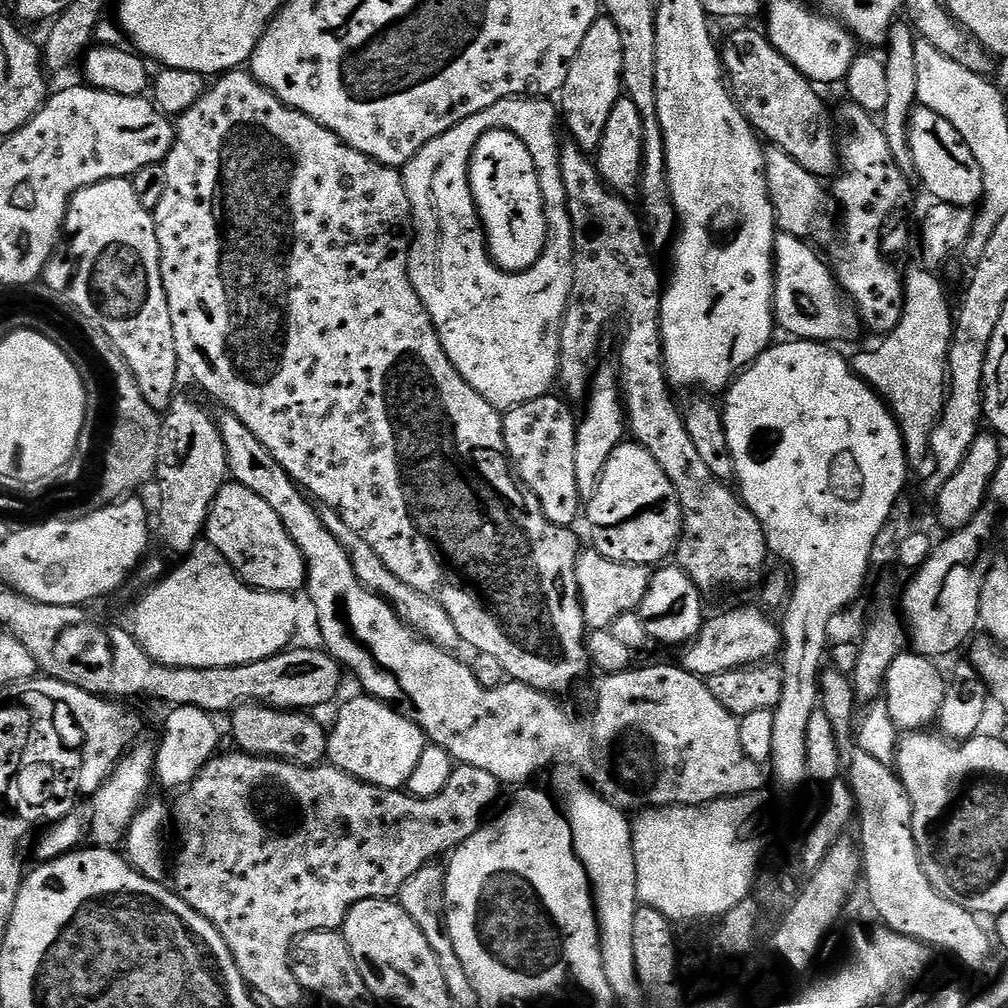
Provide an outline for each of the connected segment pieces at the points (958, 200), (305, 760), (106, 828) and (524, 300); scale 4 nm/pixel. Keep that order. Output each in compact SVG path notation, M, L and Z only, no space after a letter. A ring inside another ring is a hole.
M917 107L912 113L909 140L915 173L920 174L924 188L933 196L933 201L959 208L972 208L983 201L982 166L978 166L978 158L970 154L970 146L962 142L962 134L958 134L958 130L954 130L954 126L950 126L942 114Z
M255 702L241 704L230 716L235 747L251 756L274 756L292 764L319 765L328 755L328 732L312 716L315 715L304 710L270 708Z
M133 747L124 759L116 765L111 776L100 785L91 797L90 803L90 840L97 848L119 849L128 835L128 827L137 813L145 807L149 799L148 787L154 784L156 758L153 749Z
M513 98L502 102L494 102L494 106L486 106L486 110L478 110L478 114L470 114L470 118L462 118L462 122L458 122L458 126L450 126L450 130L446 130L446 134L438 134L438 138L432 138L430 142L426 142L426 146L422 146L422 150L418 150L418 154L414 154L412 161L409 164L405 164L402 169L404 185L412 207L412 227L414 229L412 251L408 253L410 282L418 294L418 298L422 298L422 302L434 322L436 332L446 350L446 358L450 358L450 362L454 362L454 370L458 370L458 374L462 374L462 378L466 378L466 382L470 382L470 386L474 386L474 390L478 390L478 394L482 394L482 398L486 398L486 402L490 402L490 406L501 410L516 408L534 398L542 398L549 395L553 391L560 375L558 329L563 321L564 311L568 308L568 299L572 293L572 283L574 282L574 266L572 265L574 262L574 230L572 229L572 219L568 213L566 186L563 185L563 178L560 177L558 161L562 140L561 137L556 137L556 124L558 128L558 108L551 99ZM499 128L504 131L512 131L526 144L526 149L530 150L530 154L533 155L534 166L540 176L540 183L543 184L545 216L548 219L548 240L545 242L544 252L538 258L536 264L524 272L504 271L490 257L488 245L485 243L485 232L480 221L479 210L476 208L474 194L471 192L471 186L468 183L469 160L475 149L475 144L488 131L498 130Z

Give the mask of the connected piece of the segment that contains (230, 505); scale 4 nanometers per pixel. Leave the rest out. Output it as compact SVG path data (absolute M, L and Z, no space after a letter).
M229 482L218 490L208 515L206 539L230 562L236 575L251 588L262 592L286 592L296 594L305 587L304 559L296 543L286 534L282 518L270 510L270 502L262 502L254 490Z

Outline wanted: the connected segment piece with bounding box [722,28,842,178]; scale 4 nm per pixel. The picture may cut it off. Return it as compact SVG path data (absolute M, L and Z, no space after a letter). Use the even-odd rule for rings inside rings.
M744 28L741 32L732 32L728 36L728 41L725 44L722 44L722 63L724 66L724 71L726 73L727 79L730 81L730 91L733 96L736 97L737 104L740 105L740 108L744 111L744 117L752 123L753 128L756 129L757 133L769 145L781 148L786 154L790 154L790 158L794 158L799 162L803 168L810 170L813 174L821 178L832 178L837 175L838 169L842 164L842 156L838 151L838 140L836 144L836 128L832 125L832 112L830 109L824 105L824 100L819 96L817 89L814 87L812 81L807 80L807 78L801 74L796 67L783 56L780 51L773 46L773 44L768 40L767 35L763 31L760 32L751 32L750 29Z

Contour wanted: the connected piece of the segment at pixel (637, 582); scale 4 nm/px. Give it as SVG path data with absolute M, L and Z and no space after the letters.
M595 550L581 551L576 560L576 573L580 587L580 601L584 607L584 622L592 630L608 630L612 621L622 614L635 612L652 581L652 572L646 564L623 564L606 558Z

